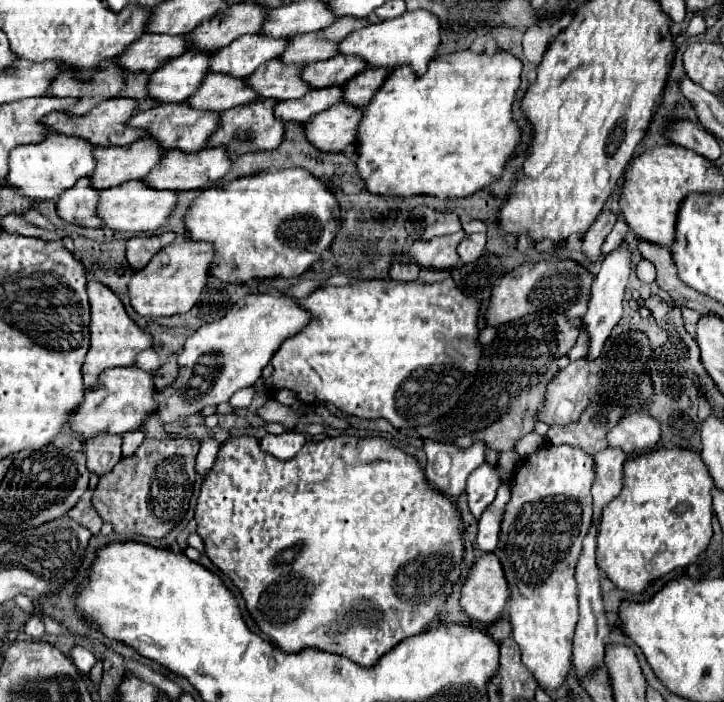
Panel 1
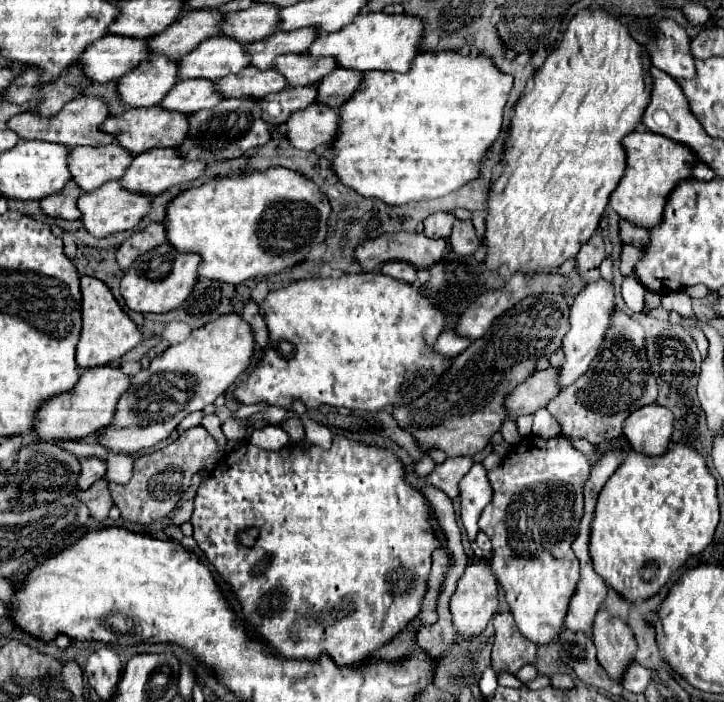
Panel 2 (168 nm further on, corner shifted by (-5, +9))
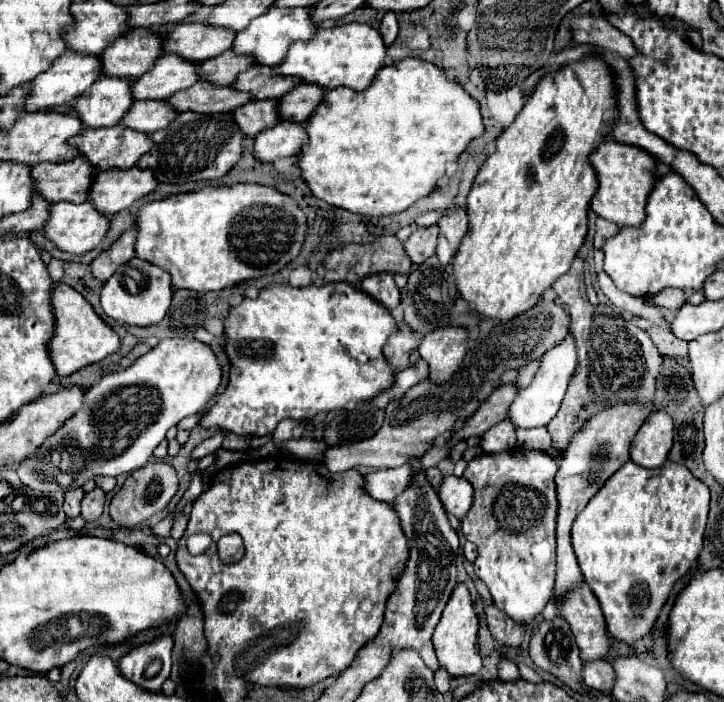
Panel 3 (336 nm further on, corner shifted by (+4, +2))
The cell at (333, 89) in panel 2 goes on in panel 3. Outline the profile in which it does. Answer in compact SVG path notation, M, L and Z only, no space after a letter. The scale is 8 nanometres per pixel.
M298 84L278 100L278 118L288 122L306 122L312 110L322 102L322 96L324 90L318 90L318 86Z

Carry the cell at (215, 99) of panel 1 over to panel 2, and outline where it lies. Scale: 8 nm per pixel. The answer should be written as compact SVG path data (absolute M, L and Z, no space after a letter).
M183 79L169 91L169 95L159 105L185 115L201 109L211 109L215 107L215 103L223 101L223 95L215 95L211 87L215 87L211 79Z

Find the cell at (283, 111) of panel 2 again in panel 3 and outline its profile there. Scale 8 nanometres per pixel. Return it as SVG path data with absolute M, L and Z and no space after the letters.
M250 100L238 110L230 112L242 134L254 138L258 132L278 124L278 102L276 100Z

